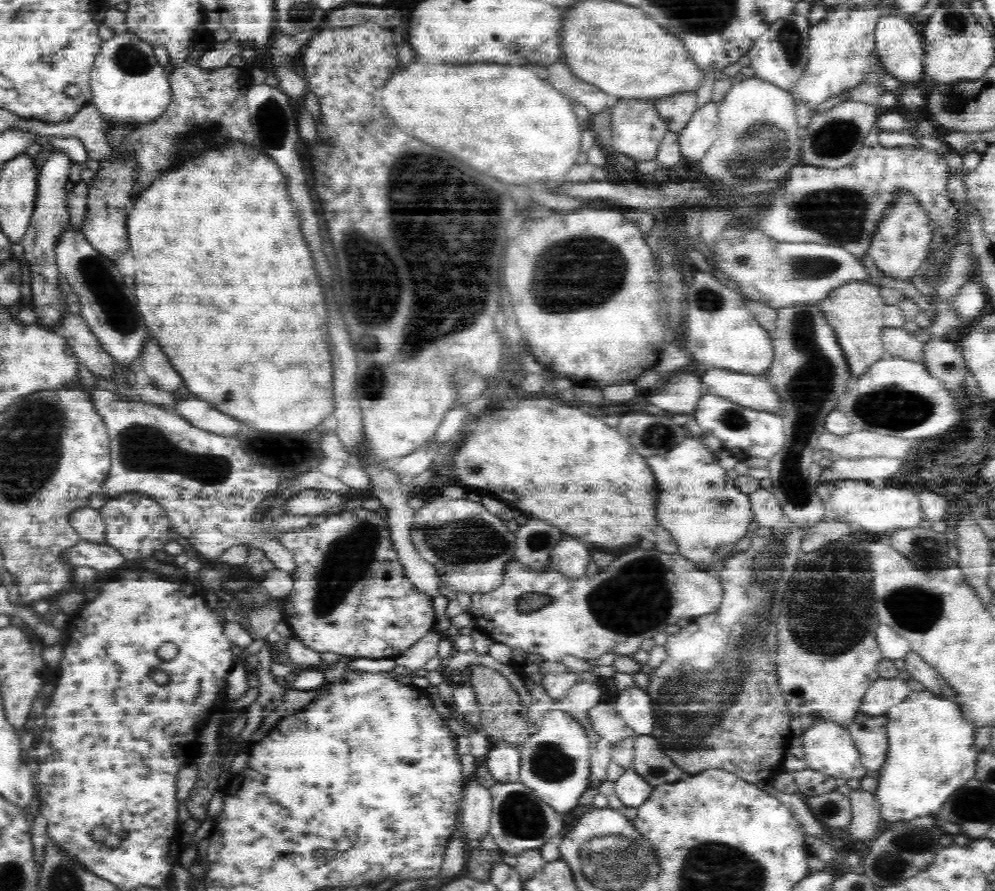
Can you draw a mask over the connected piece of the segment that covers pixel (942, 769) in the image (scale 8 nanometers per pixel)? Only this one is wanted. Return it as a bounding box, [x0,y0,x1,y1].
[875,691,977,824]

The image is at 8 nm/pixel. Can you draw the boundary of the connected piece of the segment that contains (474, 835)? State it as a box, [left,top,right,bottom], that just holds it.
[458,778,492,840]

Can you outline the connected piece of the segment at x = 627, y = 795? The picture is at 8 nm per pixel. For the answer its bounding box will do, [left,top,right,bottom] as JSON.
[614,767,653,808]

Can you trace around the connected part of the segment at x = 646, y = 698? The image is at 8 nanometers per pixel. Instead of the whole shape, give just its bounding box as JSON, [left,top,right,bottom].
[616,687,655,735]

